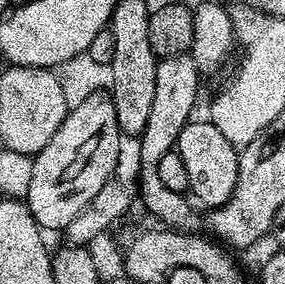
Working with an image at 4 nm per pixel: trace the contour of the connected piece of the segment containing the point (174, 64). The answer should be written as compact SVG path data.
M180 53L174 57L163 57L157 62L155 71L155 99L151 102L151 119L147 119L147 127L143 127L140 141L142 145L142 161L139 172L139 201L145 204L145 209L154 217L154 222L182 233L193 233L202 228L202 214L196 213L182 194L171 191L171 187L159 179L159 159L163 155L174 152L179 131L194 116L193 108L197 105L197 88L203 81L203 74L197 70L195 59L188 53Z

